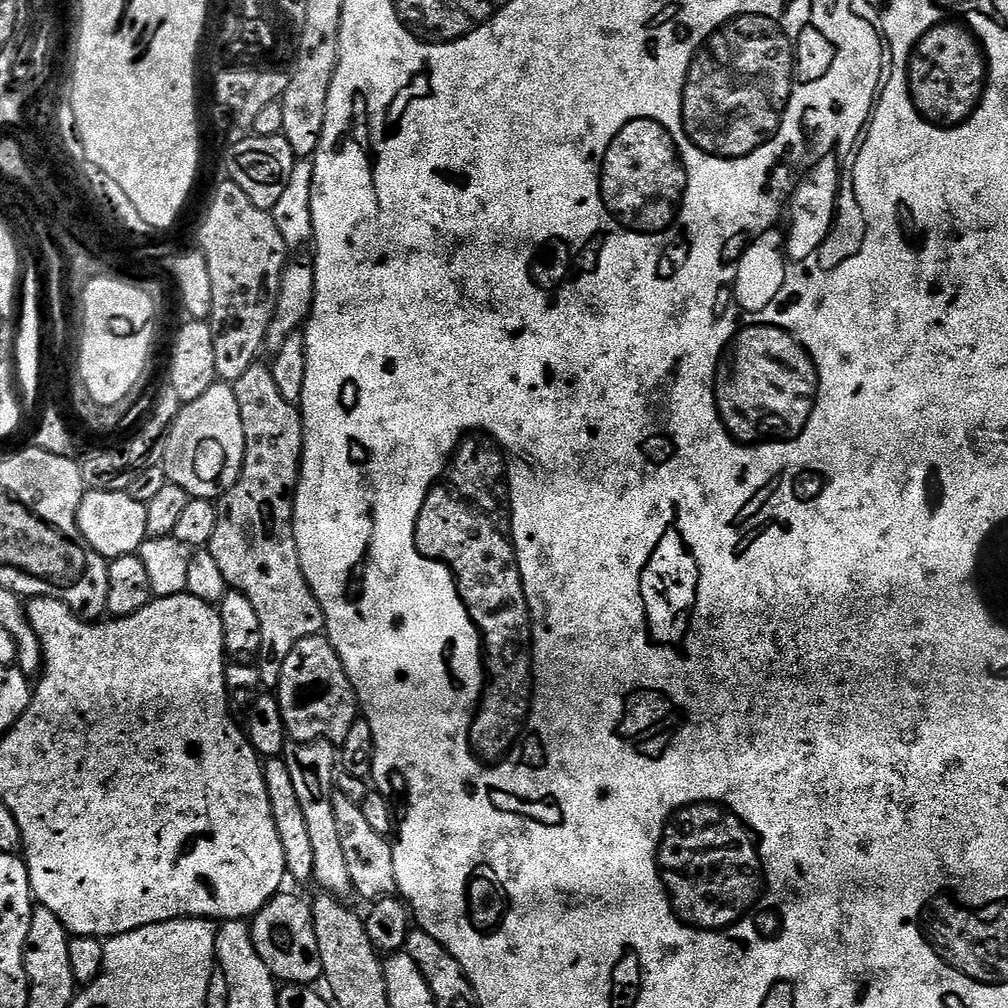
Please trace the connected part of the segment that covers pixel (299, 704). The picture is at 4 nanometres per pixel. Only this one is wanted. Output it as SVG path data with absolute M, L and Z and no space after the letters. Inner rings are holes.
M324 634L302 638L302 642L290 650L282 666L278 695L278 716L281 716L282 727L298 744L326 740L333 746L340 746L358 719L356 692L344 664Z

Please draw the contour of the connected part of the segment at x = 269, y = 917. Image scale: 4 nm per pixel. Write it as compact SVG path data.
M288 890L281 891L261 911L251 917L250 931L252 933L252 945L258 950L258 958L266 962L270 974L277 981L284 984L315 985L323 977L322 954L318 950L318 934L314 934L314 922L312 921L312 909L309 901L300 896L291 896Z

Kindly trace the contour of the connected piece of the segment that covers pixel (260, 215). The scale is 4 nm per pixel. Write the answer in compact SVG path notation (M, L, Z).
M223 182L216 188L216 193L212 196L212 205L208 208L208 213L204 216L204 225L200 228L200 244L199 251L204 253L206 258L206 270L210 270L210 294L212 295L212 314L210 323L212 325L212 333L214 334L214 366L216 367L217 377L224 382L235 382L238 378L242 378L242 374L246 374L246 370L250 370L252 364L257 363L260 347L265 347L268 338L268 327L276 313L276 303L278 302L278 290L282 282L282 274L286 267L286 259L284 255L290 252L287 244L284 243L282 234L278 234L278 226L274 226L274 218L271 211L254 206L254 202L250 202L250 198L246 198L246 190L242 190L242 186L231 182Z

